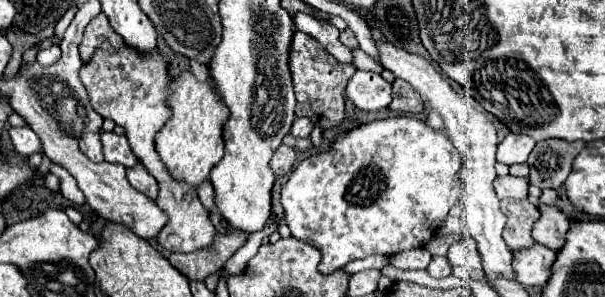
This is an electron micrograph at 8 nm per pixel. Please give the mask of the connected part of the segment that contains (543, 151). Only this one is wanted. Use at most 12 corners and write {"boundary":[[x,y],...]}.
{"boundary":[[537,142],[531,184],[561,188],[585,142]]}

